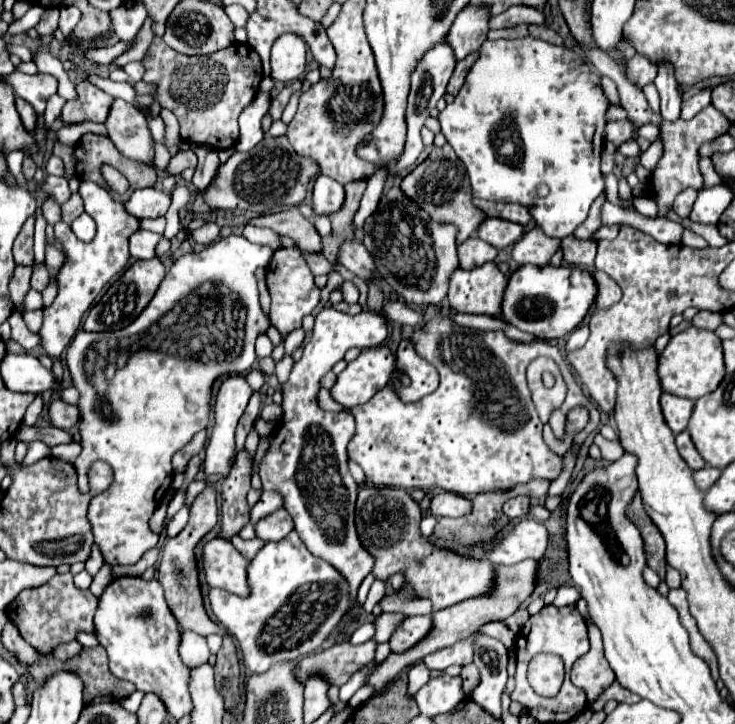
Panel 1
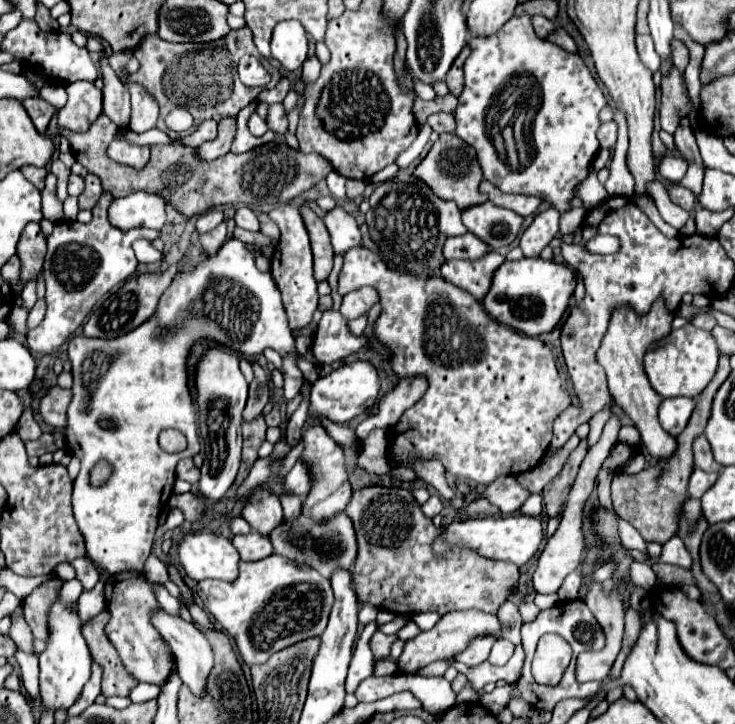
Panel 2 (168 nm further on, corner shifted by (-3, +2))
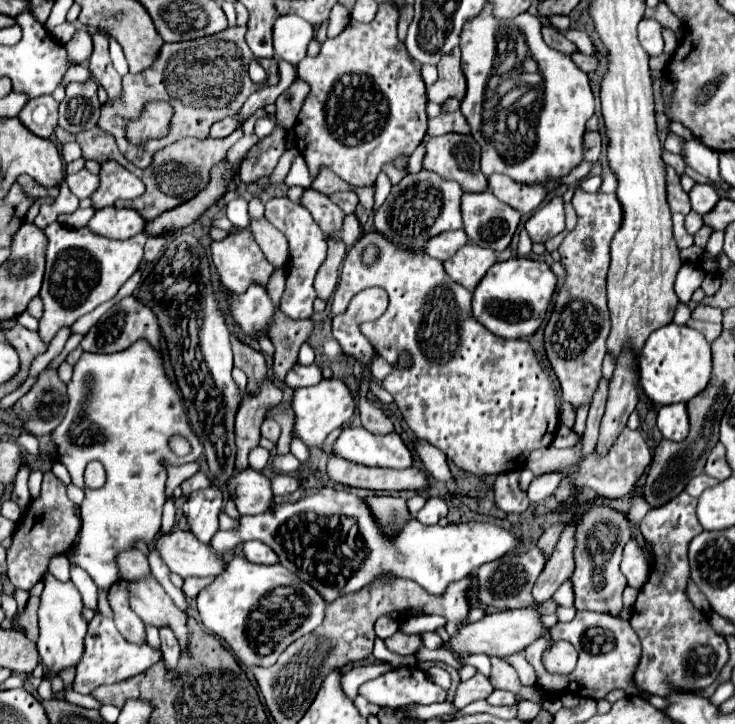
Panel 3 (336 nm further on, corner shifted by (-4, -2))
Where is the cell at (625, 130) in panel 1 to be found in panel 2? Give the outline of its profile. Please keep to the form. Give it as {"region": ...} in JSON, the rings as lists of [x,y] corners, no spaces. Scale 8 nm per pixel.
{"region":[[[613,120],[601,124],[597,130],[597,138],[599,138],[601,148],[613,148],[615,140],[617,140],[617,124]]]}

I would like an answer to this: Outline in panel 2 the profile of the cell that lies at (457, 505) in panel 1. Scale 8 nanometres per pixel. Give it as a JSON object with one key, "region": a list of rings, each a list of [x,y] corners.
{"region":[[[431,496],[431,498],[421,506],[421,510],[423,510],[423,514],[425,514],[427,518],[433,518],[433,516],[437,516],[437,514],[443,510],[443,500],[441,500],[439,496]]]}

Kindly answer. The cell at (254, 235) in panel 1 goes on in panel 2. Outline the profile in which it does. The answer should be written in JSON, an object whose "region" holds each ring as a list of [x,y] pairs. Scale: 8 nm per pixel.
{"region":[[[247,206],[237,208],[237,212],[235,212],[235,224],[241,226],[241,228],[245,228],[245,230],[251,230],[251,232],[257,232],[257,230],[259,230],[257,216],[255,216],[255,212],[253,212],[251,208],[247,208]]]}

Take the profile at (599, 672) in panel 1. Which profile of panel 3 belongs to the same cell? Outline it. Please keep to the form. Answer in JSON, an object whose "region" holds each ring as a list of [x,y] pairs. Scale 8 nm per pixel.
{"region":[[[594,508],[578,520],[576,532],[576,570],[572,574],[574,594],[576,594],[576,608],[590,608],[594,612],[606,612],[610,616],[620,616],[622,604],[622,590],[626,588],[626,578],[620,572],[622,548],[632,538],[630,522],[614,510],[608,508]]]}

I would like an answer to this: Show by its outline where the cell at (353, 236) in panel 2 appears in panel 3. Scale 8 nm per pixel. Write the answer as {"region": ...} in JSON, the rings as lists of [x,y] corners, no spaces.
{"region":[[[304,190],[302,206],[310,210],[312,218],[316,220],[316,224],[324,234],[330,236],[342,228],[346,214],[326,194],[320,194],[316,190]]]}

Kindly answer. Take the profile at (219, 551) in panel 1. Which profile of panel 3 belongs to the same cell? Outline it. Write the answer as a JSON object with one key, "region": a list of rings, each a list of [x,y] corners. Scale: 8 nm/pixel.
{"region":[[[172,530],[158,538],[156,548],[166,566],[182,578],[220,576],[226,568],[224,556],[216,556],[216,552],[212,552],[212,544],[200,544],[192,532]]]}

